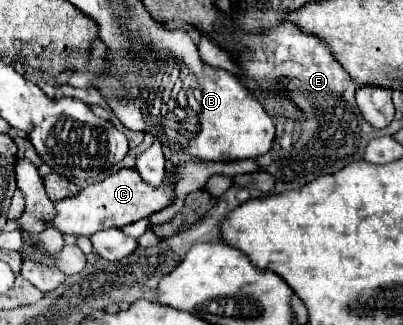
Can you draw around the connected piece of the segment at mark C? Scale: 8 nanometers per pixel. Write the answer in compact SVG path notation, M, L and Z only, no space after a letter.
M167 160L165 164L165 182L161 186L147 184L135 168L121 168L119 172L107 176L103 182L91 184L85 190L81 190L73 198L65 198L55 202L57 216L49 222L49 226L57 228L63 234L75 234L75 236L91 236L99 230L107 228L121 228L131 222L137 222L141 218L147 218L175 202L175 180L177 180L177 166Z

